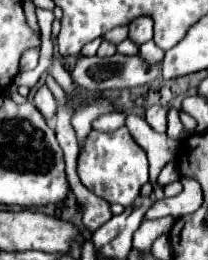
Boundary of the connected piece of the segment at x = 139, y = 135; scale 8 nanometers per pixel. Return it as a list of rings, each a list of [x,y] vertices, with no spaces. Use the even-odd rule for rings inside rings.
[[[137,114],[127,116],[127,128],[129,128],[133,140],[145,150],[145,154],[149,158],[149,176],[151,176],[151,182],[155,186],[155,198],[163,200],[165,196],[163,196],[163,188],[157,186],[157,176],[167,162],[173,162],[177,158],[179,142],[173,142],[167,134],[157,134]]]

